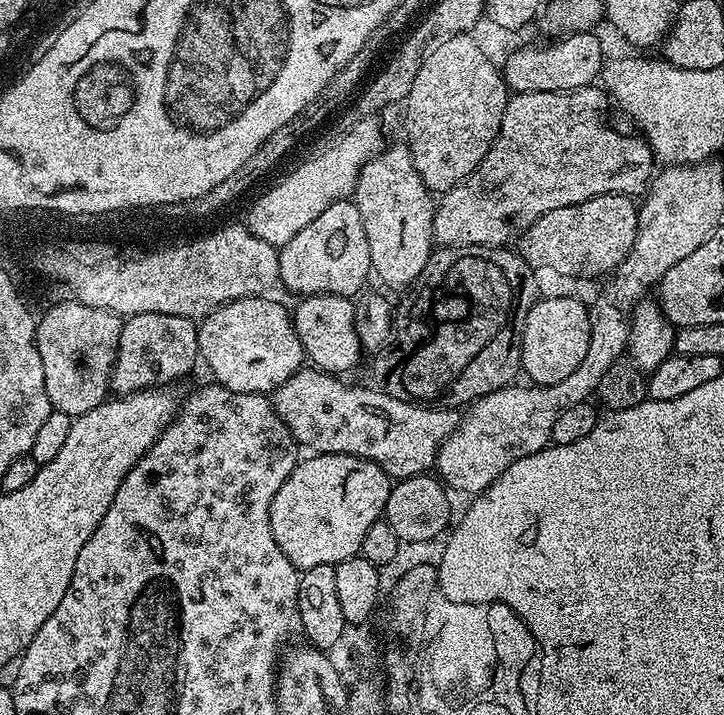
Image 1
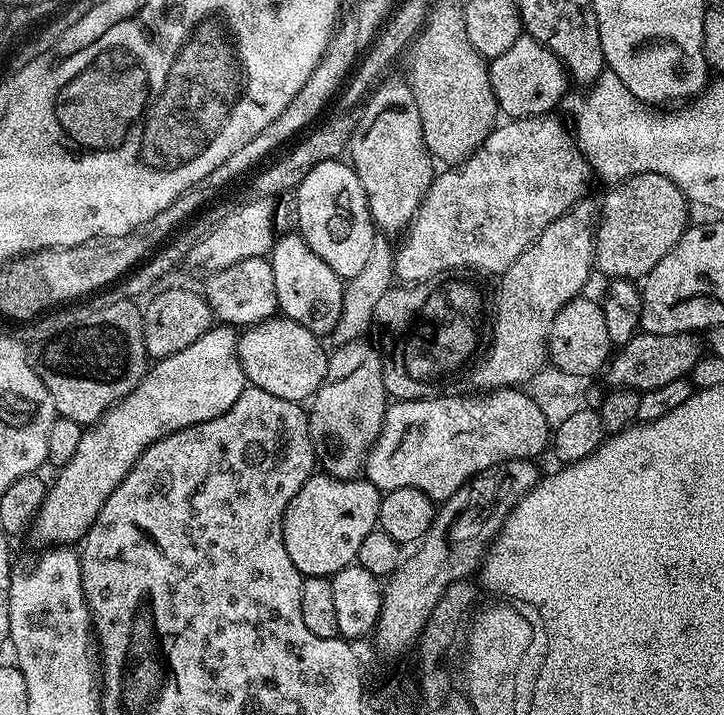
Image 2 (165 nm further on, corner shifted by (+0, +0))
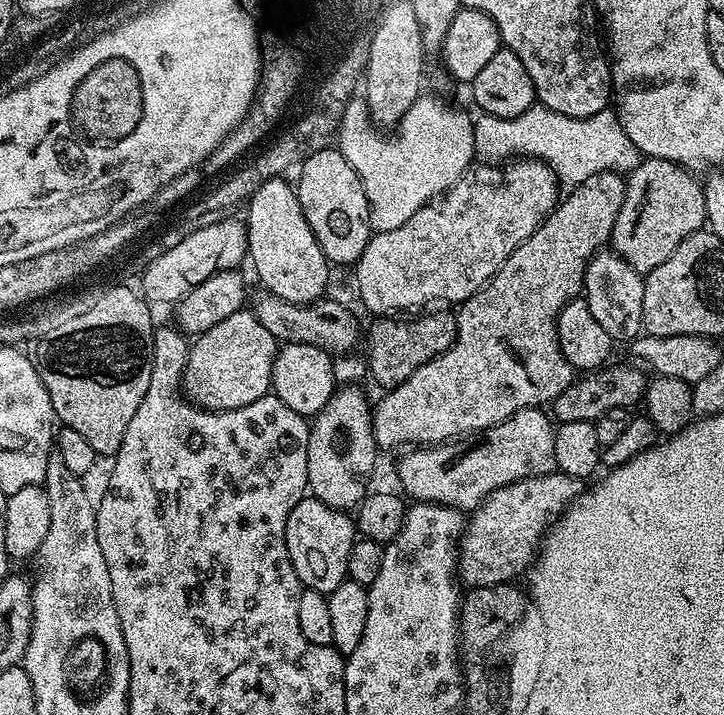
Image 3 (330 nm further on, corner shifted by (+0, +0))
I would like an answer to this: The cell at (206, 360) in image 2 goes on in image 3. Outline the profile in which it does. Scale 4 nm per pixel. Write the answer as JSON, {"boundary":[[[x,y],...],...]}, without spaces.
{"boundary":[[[255,311],[230,314],[230,318],[218,322],[218,326],[210,326],[210,330],[199,333],[191,341],[182,391],[193,404],[211,412],[250,406],[250,402],[258,402],[258,398],[269,395],[277,351],[278,341],[262,326]]]}

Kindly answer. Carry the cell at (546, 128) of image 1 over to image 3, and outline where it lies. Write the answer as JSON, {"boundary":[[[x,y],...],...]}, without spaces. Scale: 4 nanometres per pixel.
{"boundary":[[[516,158],[500,166],[473,167],[470,176],[476,181],[472,188],[467,179],[460,179],[439,199],[428,203],[412,218],[403,222],[394,230],[377,232],[369,239],[366,250],[357,258],[356,292],[360,300],[376,312],[377,317],[384,318],[389,314],[408,314],[411,308],[420,308],[423,304],[432,304],[435,300],[469,300],[491,280],[495,272],[504,265],[506,258],[538,230],[543,220],[555,210],[561,199],[561,181],[556,171],[543,164],[541,160]]]}

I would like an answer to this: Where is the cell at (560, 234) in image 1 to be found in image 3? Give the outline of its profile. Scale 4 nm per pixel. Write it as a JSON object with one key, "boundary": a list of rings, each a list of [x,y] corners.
{"boundary":[[[644,158],[640,164],[627,173],[624,186],[622,210],[618,210],[618,222],[614,222],[614,230],[610,241],[611,251],[618,253],[634,271],[647,274],[654,266],[662,266],[674,250],[687,236],[701,231],[706,224],[706,198],[701,181],[687,168],[663,160],[662,158]]]}

